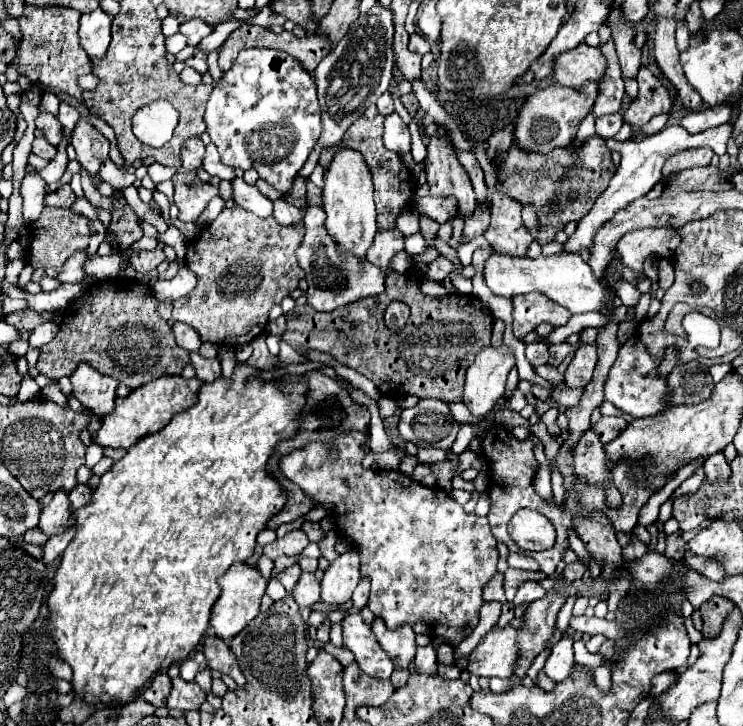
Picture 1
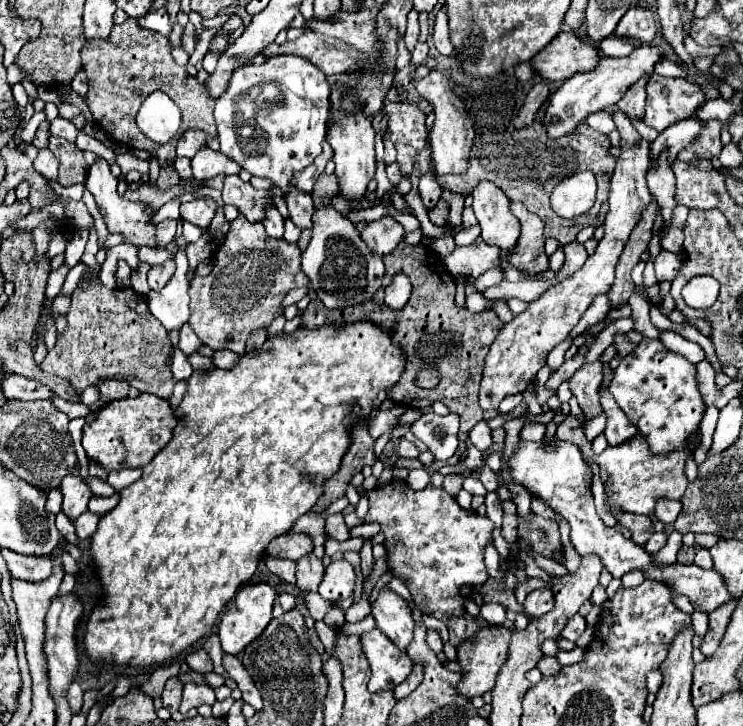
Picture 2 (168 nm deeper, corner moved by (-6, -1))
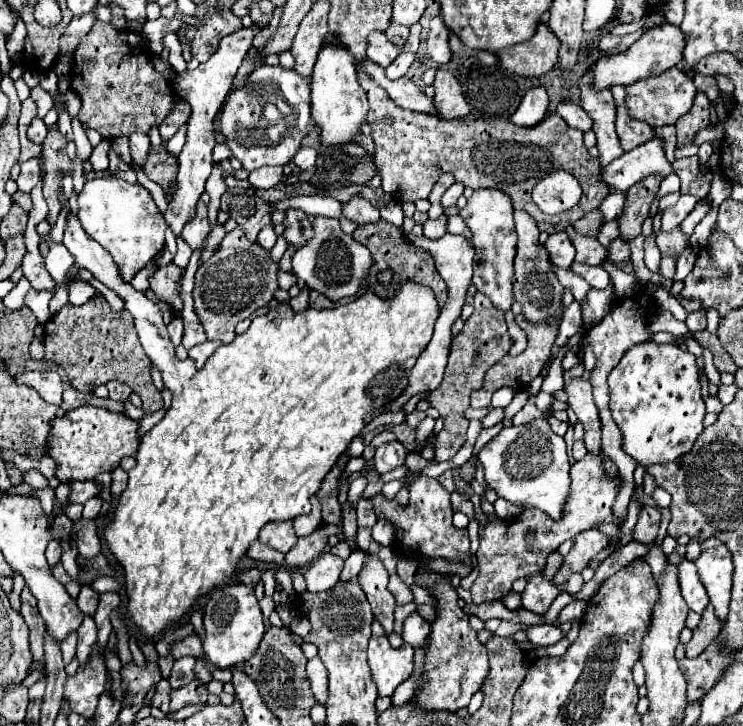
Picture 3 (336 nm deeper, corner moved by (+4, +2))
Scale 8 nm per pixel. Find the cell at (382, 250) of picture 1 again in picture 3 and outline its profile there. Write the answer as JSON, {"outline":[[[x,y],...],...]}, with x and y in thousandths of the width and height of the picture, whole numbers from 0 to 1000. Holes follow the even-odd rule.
{"outline":[[[476,270],[468,281],[463,281],[463,298],[482,311],[511,306],[509,287],[503,287],[495,275],[490,275],[485,270]]]}

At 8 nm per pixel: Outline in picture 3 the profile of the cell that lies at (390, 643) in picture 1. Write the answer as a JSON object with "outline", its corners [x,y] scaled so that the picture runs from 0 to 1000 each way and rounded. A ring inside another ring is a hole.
{"outline":[[[495,763],[490,771],[490,782],[482,791],[482,802],[501,835],[503,851],[517,862],[520,876],[525,876],[530,868],[533,826],[522,815],[522,788],[517,777],[506,766]]]}

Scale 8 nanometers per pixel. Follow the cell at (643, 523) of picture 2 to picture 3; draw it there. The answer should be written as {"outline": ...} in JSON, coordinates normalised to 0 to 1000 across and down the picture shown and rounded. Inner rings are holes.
{"outline":[[[864,697],[859,719],[851,730],[851,741],[861,749],[875,749],[886,738],[886,722],[888,722],[888,705],[878,697]]]}

